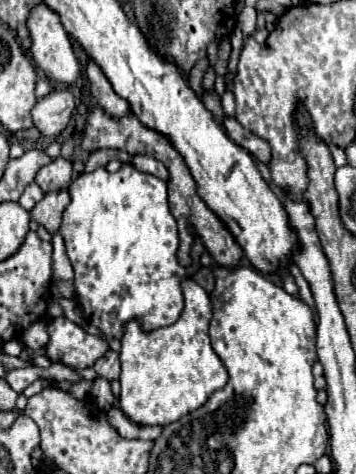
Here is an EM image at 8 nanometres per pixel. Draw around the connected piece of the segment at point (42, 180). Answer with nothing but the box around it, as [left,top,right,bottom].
[36,157,72,193]

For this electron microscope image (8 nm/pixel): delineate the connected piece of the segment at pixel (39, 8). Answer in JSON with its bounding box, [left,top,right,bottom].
[28,3,80,83]

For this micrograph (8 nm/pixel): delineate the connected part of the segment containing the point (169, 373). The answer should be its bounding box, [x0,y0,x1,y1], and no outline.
[120,279,228,425]

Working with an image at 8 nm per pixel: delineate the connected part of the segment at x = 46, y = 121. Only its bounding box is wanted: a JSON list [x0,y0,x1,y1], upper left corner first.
[32,87,76,137]

